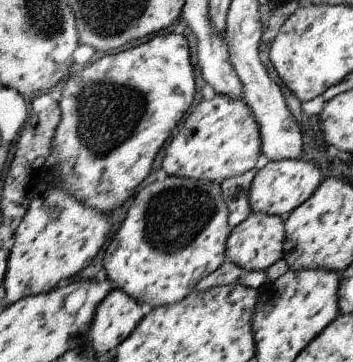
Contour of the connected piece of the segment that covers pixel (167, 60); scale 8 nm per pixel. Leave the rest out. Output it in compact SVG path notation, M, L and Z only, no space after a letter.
M184 34L155 35L137 47L101 55L96 61L78 67L63 91L63 118L53 139L53 152L59 155L54 171L60 175L61 188L104 214L118 209L150 173L154 157L184 119L184 113L194 101L194 93L194 69Z

